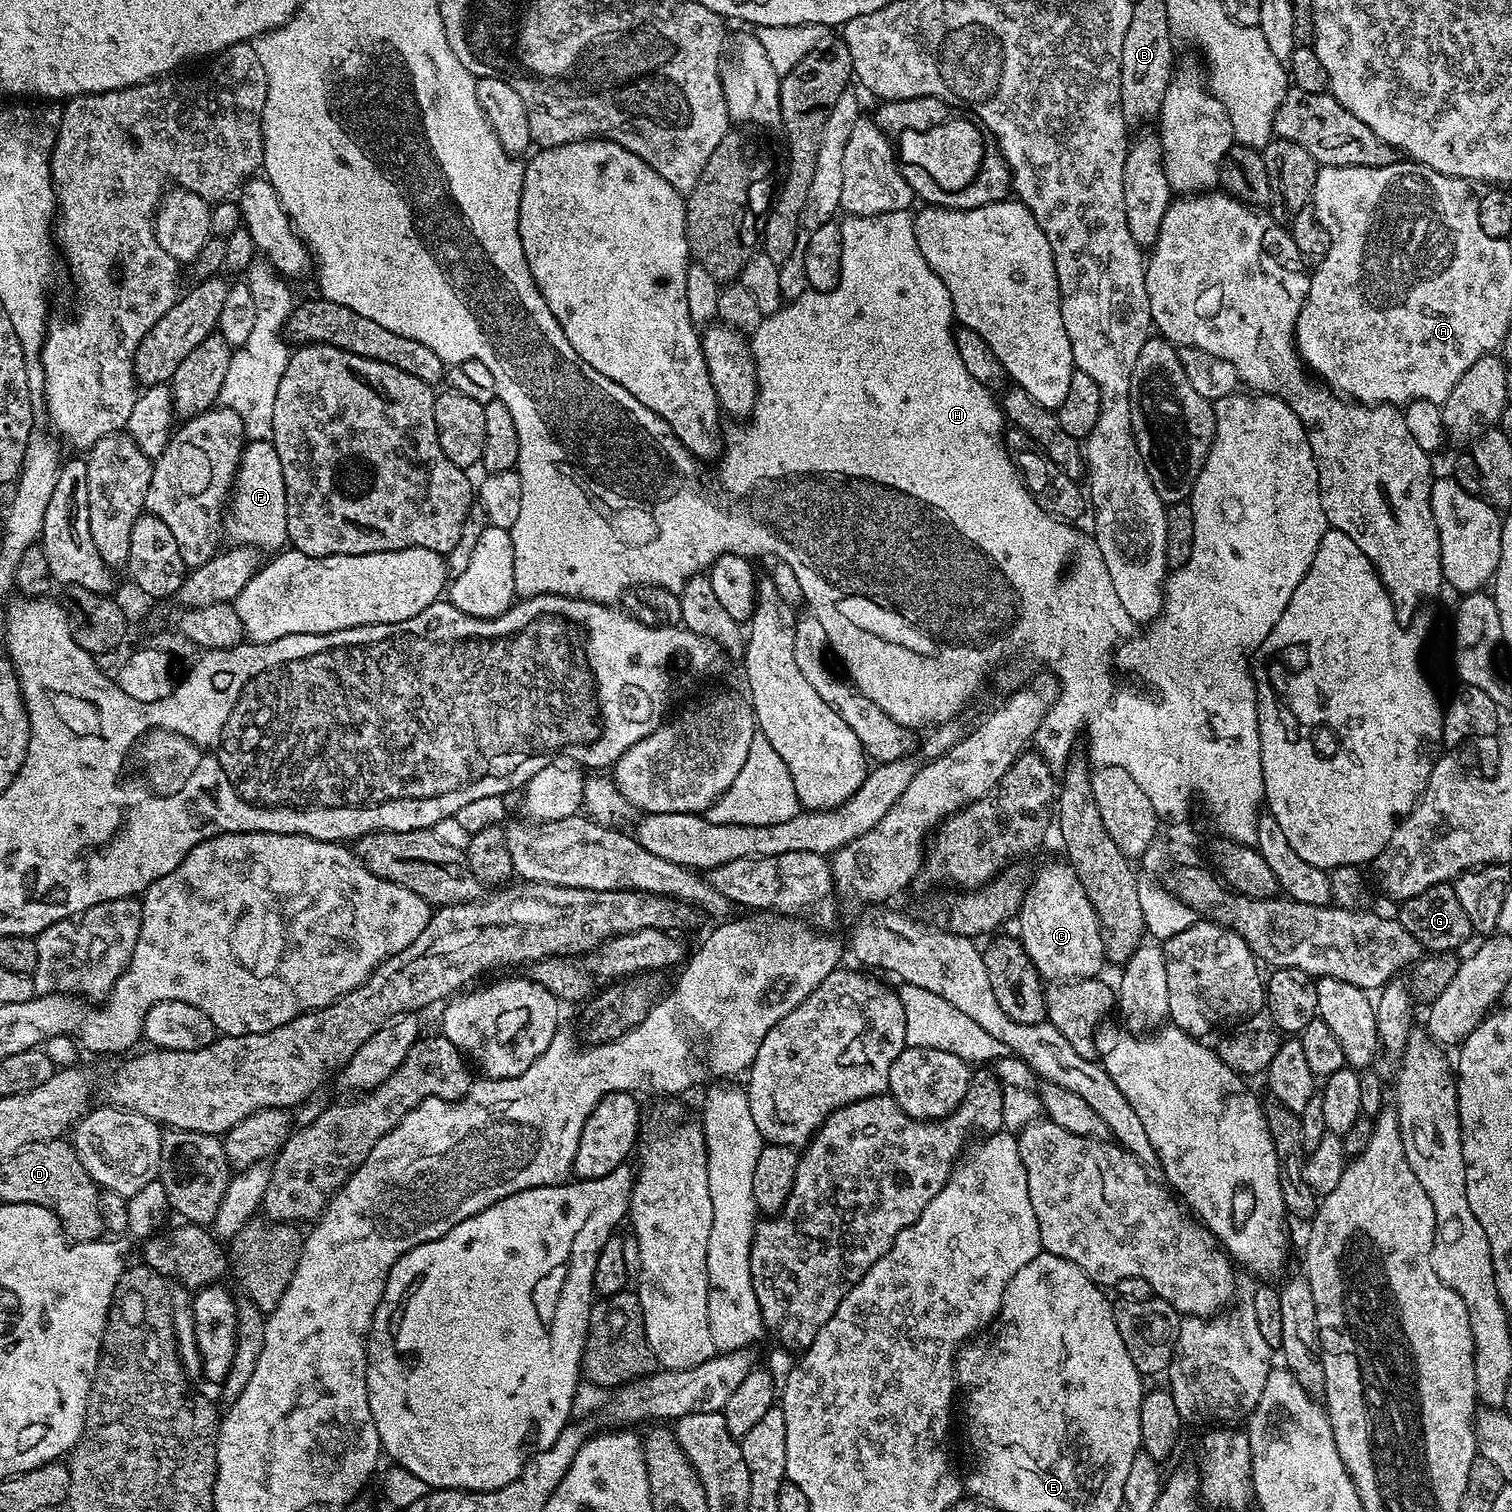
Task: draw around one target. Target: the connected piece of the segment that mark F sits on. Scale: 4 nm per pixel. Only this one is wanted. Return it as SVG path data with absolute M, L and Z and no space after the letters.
M249 441L240 457L239 470L230 492L230 499L222 517L222 532L236 546L261 548L276 554L288 544L286 530L286 482L282 464L271 441Z

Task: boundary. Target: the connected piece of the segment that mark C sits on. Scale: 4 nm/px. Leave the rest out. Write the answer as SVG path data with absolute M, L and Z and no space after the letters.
M1048 864L1037 874L1036 881L1027 885L1019 920L1018 939L1045 981L1091 980L1106 968L1098 914L1071 864Z

